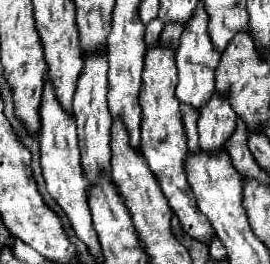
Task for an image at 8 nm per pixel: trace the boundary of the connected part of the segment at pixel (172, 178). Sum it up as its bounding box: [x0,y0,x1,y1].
[141,44,215,244]

